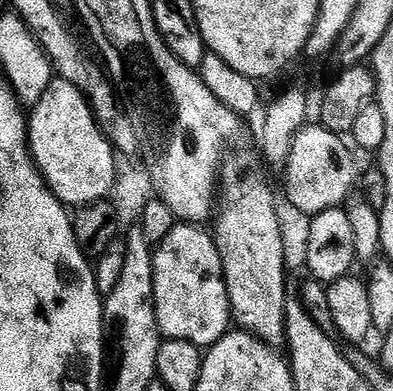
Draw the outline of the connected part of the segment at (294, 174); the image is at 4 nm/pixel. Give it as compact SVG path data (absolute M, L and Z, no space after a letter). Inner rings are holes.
M319 122L305 123L292 139L288 162L282 169L282 175L289 202L304 215L304 218L317 216L322 210L341 207L353 195L352 187L355 184L357 187L358 184L356 160L352 157L353 149L344 148L343 142L339 135L324 128ZM339 180L340 188L336 188Z

